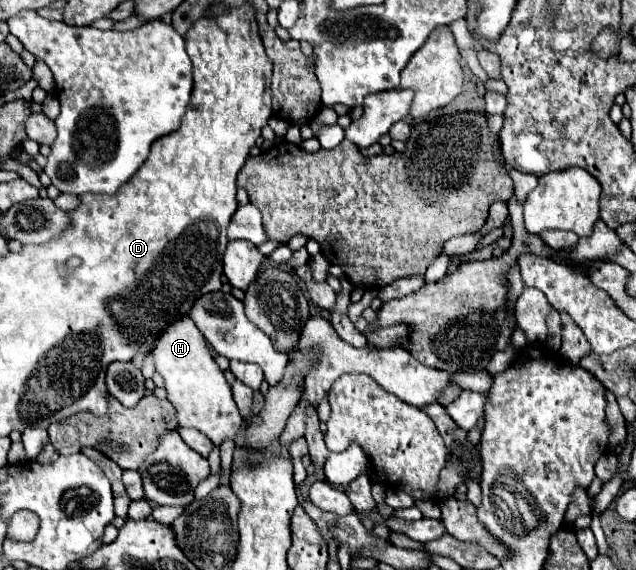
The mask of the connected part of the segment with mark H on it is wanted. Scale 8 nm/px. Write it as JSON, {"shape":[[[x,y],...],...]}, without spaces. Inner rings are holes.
{"shape":[[[182,316],[174,320],[156,340],[152,352],[156,372],[164,378],[166,398],[172,402],[176,410],[178,428],[196,428],[206,434],[214,444],[222,444],[224,440],[234,440],[240,426],[242,416],[232,398],[232,388],[224,378],[224,372],[218,368],[216,360],[210,354],[208,342],[202,332],[196,328],[190,316]]]}

